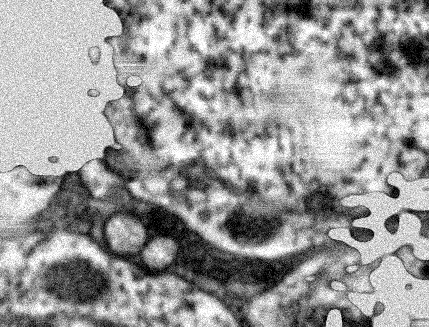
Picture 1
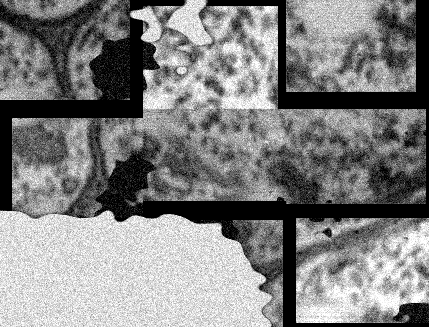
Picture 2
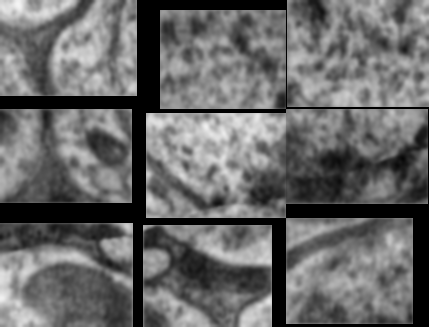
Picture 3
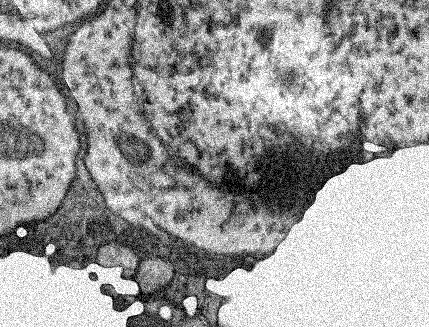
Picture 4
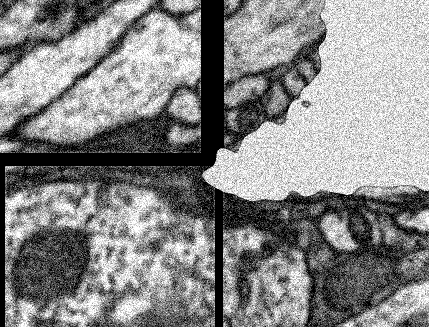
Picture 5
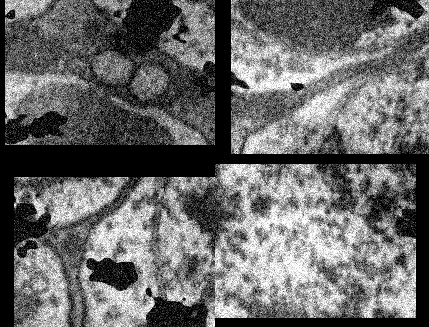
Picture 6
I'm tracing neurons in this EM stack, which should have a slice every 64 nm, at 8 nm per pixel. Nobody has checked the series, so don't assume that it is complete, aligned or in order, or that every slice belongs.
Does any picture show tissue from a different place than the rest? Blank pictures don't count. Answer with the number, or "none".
5

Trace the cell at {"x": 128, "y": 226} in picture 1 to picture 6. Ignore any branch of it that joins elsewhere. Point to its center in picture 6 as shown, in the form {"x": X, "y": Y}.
{"x": 113, "y": 69}

